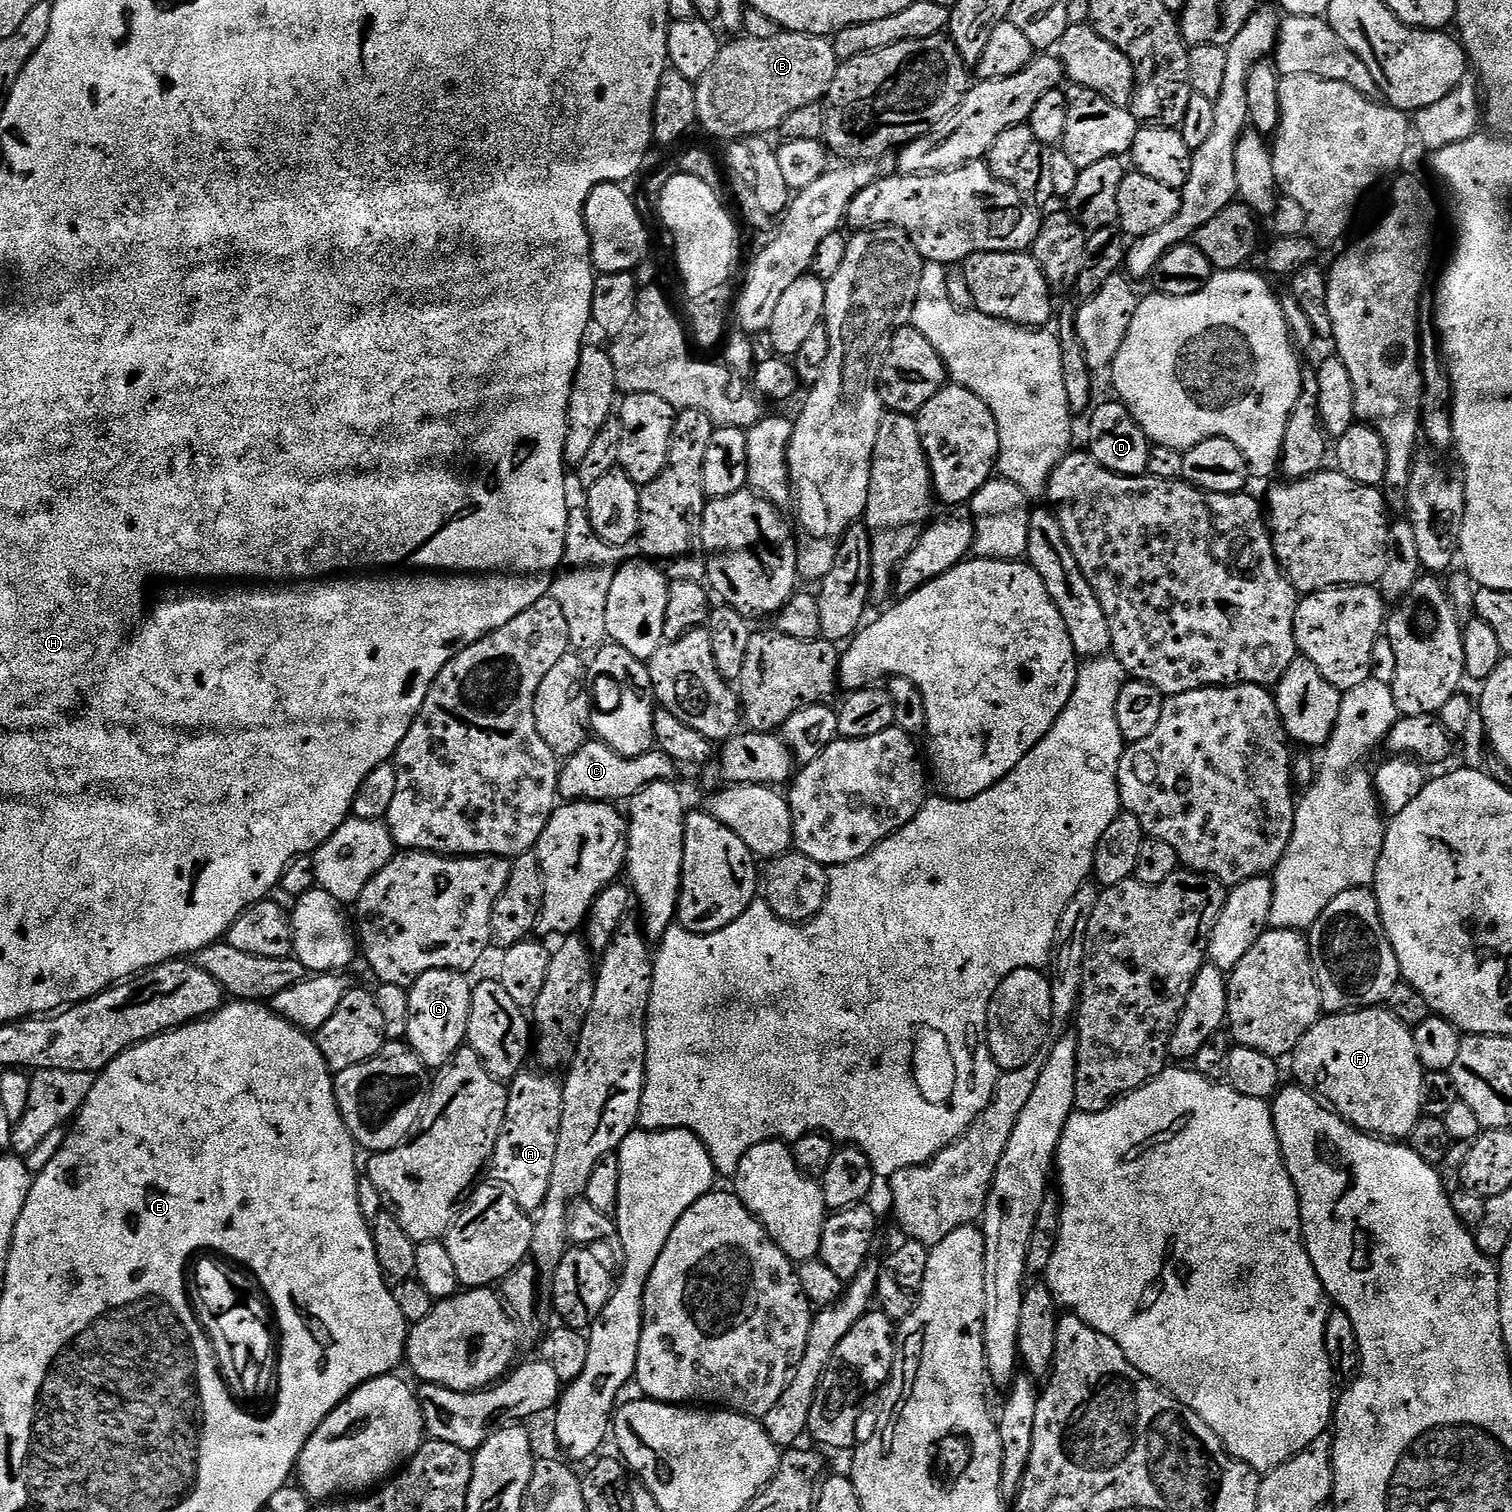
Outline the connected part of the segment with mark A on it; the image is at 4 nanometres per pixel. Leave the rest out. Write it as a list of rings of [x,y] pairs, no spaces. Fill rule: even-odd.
[[[521,1070],[517,1076],[513,1076],[510,1083],[507,1085],[508,1101],[506,1102],[506,1114],[504,1121],[500,1127],[500,1133],[496,1139],[496,1145],[492,1151],[492,1158],[490,1161],[490,1168],[496,1171],[495,1179],[503,1184],[505,1188],[510,1189],[514,1194],[514,1202],[518,1202],[518,1206],[523,1212],[534,1214],[542,1206],[542,1202],[546,1198],[546,1190],[550,1186],[550,1174],[554,1170],[554,1154],[558,1150],[558,1138],[560,1137],[560,1127],[562,1126],[562,1110],[564,1109],[564,1085],[559,1079],[555,1080],[555,1075],[545,1074],[540,1072],[528,1072],[529,1070]]]

